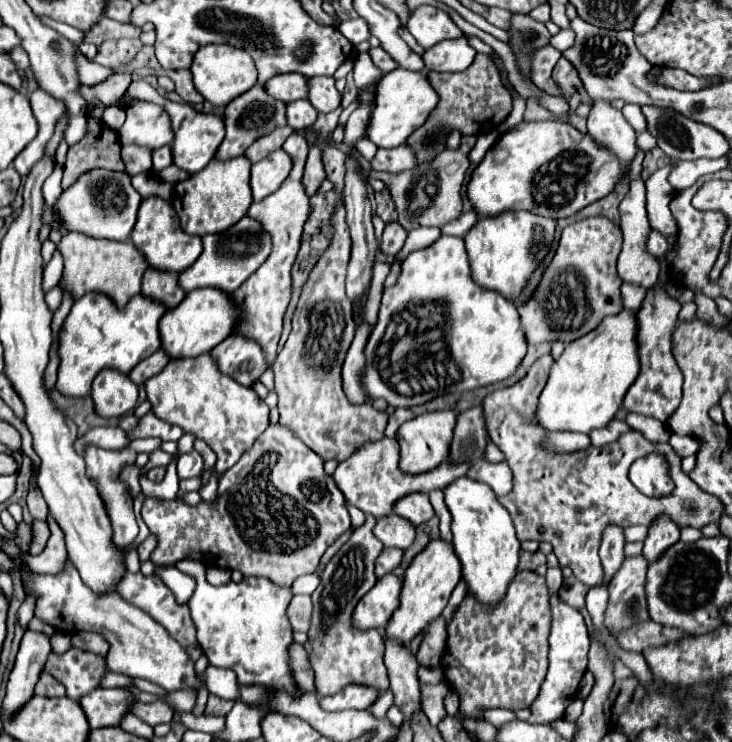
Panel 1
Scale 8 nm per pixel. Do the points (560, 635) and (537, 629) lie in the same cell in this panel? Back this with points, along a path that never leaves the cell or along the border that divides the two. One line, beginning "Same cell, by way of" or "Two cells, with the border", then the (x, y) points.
Two cells, with the border (530, 708), (541, 692), (541, 685), (545, 682), (549, 668), (549, 635), (553, 622), (552, 594)

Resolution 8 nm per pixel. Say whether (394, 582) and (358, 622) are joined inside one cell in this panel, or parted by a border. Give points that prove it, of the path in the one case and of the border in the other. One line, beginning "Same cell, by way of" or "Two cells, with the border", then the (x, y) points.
Same cell, by way of (374, 602)

